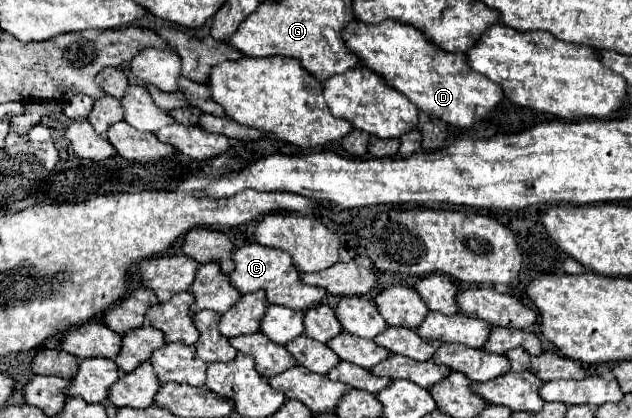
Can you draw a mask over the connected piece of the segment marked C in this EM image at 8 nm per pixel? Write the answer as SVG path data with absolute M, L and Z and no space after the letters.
M248 243L244 247L238 247L232 251L232 261L234 261L234 271L228 275L230 283L240 291L240 293L252 293L252 291L264 291L266 299L272 305L282 305L288 309L296 311L306 311L312 305L318 305L322 297L326 295L324 289L320 287L310 287L300 281L300 273L292 265L292 259L286 251L280 249L270 249L258 243Z

